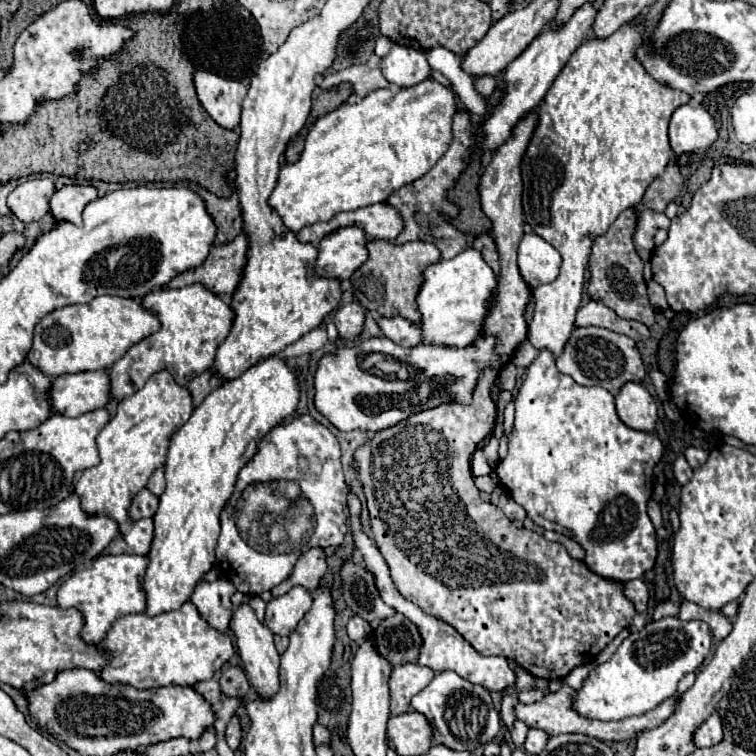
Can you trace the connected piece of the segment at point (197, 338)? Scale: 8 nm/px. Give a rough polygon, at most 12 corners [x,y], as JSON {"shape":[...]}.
{"shape":[[193,283],[143,307],[161,331],[111,369],[115,403],[167,369],[187,385],[213,367],[233,311]]}

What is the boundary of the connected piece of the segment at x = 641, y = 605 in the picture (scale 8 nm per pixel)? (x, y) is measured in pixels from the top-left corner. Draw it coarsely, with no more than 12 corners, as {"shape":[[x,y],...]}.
{"shape":[[641,579],[619,581],[623,595],[635,603],[631,631],[646,624],[648,588]]}

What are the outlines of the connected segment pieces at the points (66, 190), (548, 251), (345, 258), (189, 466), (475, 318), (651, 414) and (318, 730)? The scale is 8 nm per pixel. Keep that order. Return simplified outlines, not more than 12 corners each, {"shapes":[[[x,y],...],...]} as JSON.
{"shapes":[[[65,185],[51,197],[55,221],[81,223],[97,189]],[[535,233],[519,245],[519,271],[531,289],[555,281],[559,251]],[[367,233],[323,237],[315,273],[349,279],[369,257]],[[267,357],[171,437],[143,579],[179,609],[215,563],[219,513],[299,403]],[[469,247],[425,269],[423,343],[467,347],[497,277]],[[641,383],[623,385],[615,403],[627,427],[655,431],[657,403]],[[315,723],[313,743],[329,745],[329,729]]]}

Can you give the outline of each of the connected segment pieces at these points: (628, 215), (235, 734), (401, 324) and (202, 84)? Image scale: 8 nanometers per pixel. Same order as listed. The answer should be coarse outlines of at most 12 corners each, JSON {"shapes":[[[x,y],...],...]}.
{"shapes":[[[637,211],[593,239],[587,291],[651,327]],[[233,715],[225,727],[227,745],[235,751],[241,741],[239,717]],[[381,317],[383,335],[403,347],[421,343],[419,327],[403,317]],[[197,71],[199,103],[225,129],[239,125],[247,87]]]}

